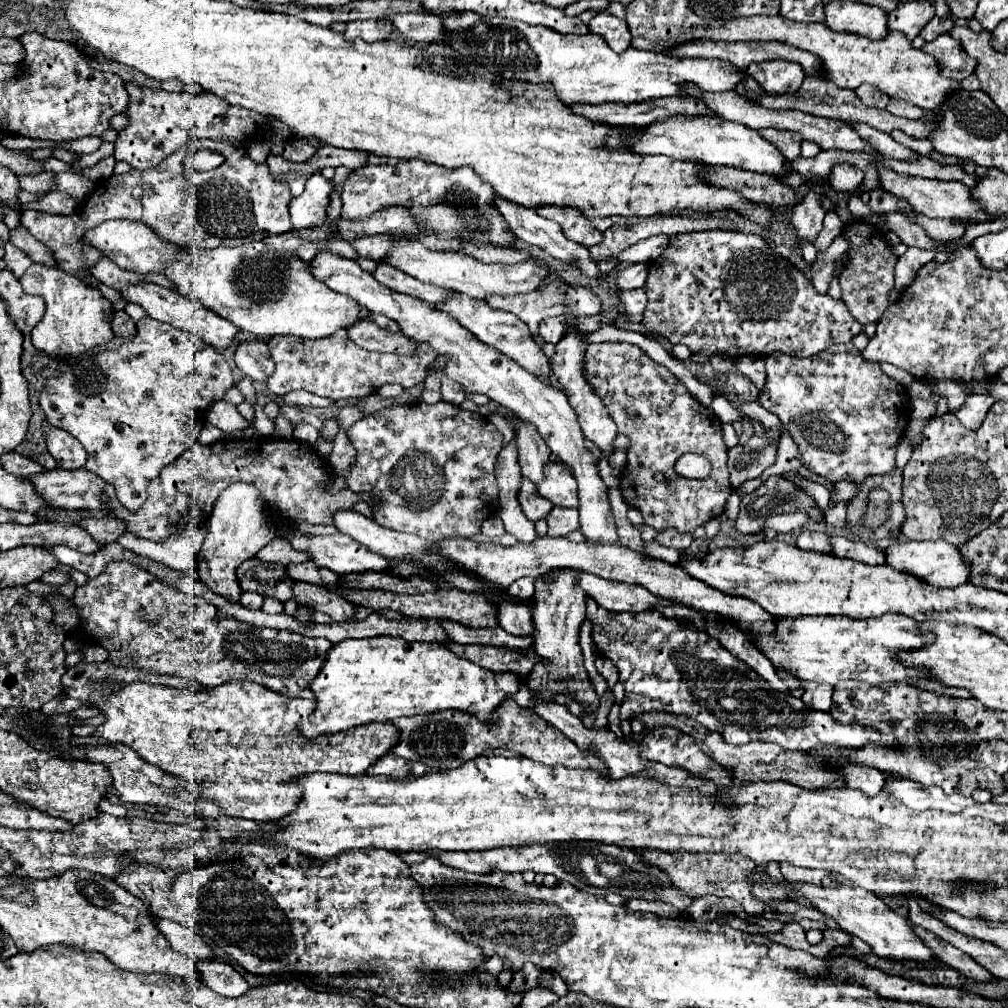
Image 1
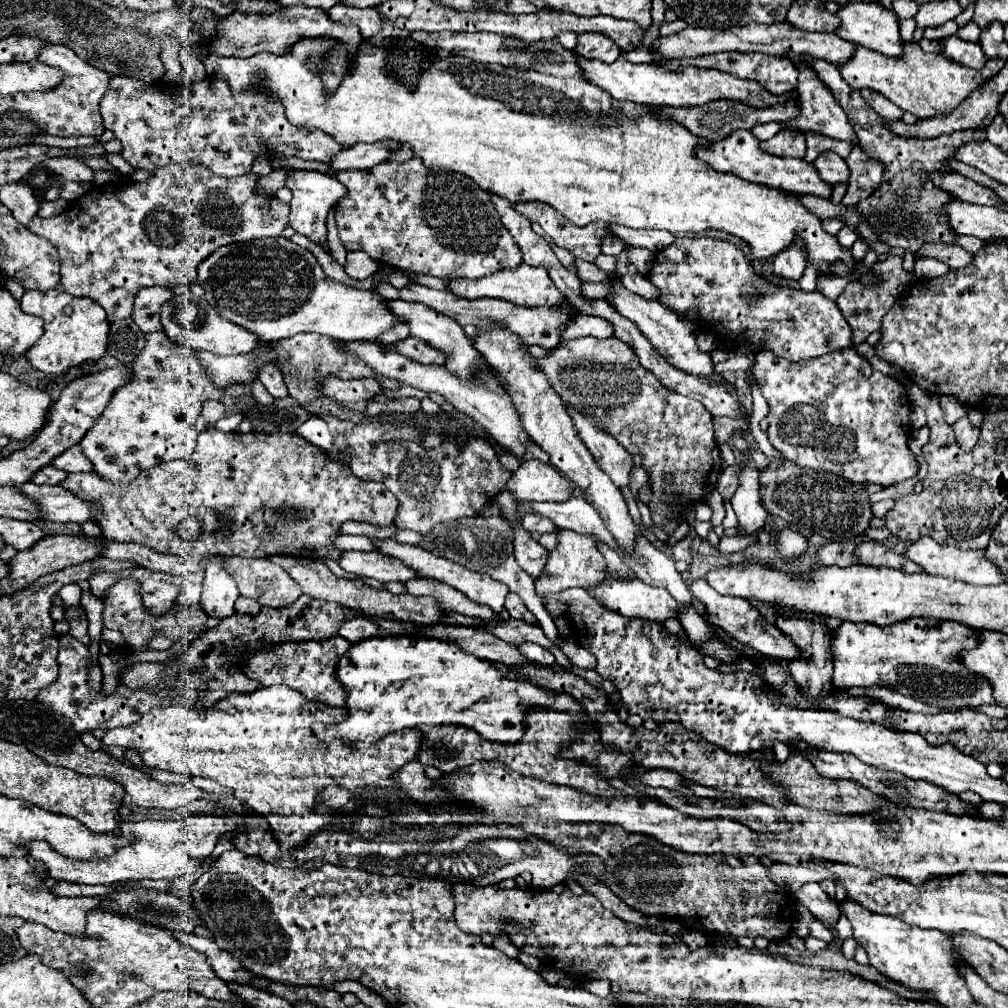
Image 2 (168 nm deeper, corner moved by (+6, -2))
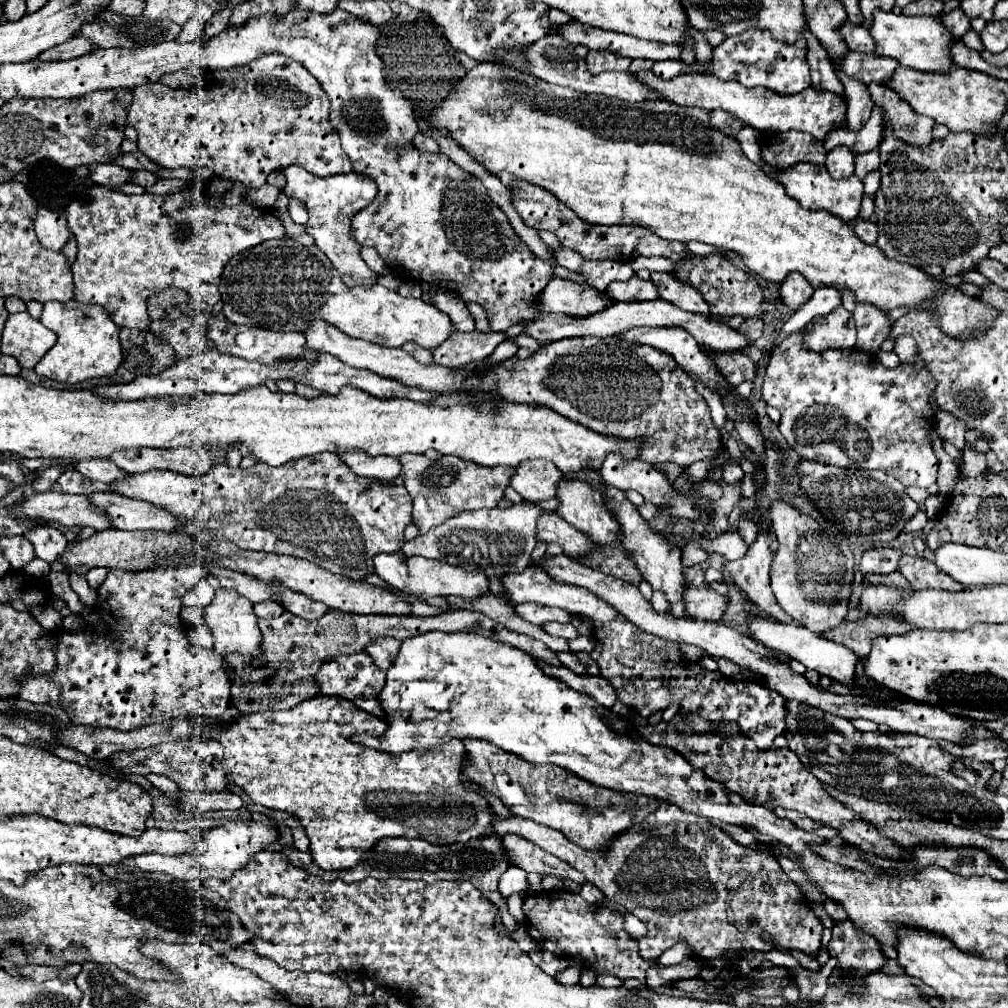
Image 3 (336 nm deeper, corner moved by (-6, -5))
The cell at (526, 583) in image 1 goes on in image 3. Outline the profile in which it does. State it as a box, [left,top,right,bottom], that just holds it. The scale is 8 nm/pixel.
[542,623,578,639]

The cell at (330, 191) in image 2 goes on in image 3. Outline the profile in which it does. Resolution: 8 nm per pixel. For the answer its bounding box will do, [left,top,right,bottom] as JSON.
[284,165,378,287]

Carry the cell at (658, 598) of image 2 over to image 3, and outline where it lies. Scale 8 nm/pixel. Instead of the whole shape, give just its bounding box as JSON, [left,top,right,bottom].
[684,587,728,621]

